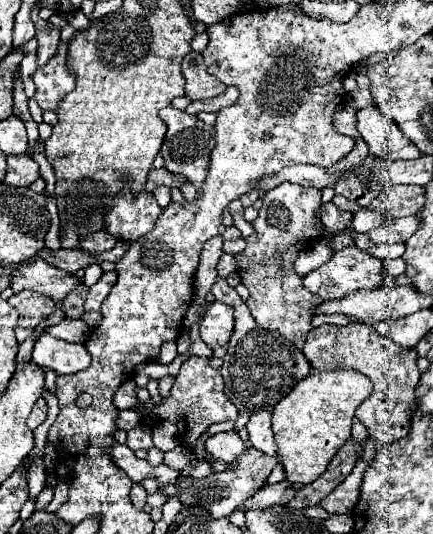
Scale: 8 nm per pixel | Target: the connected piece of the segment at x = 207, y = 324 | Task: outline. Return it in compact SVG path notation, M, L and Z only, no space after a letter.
M214 301L208 307L208 311L202 319L202 325L200 325L202 341L208 347L216 349L216 347L222 347L228 343L232 331L234 331L234 309L230 309L224 303Z

